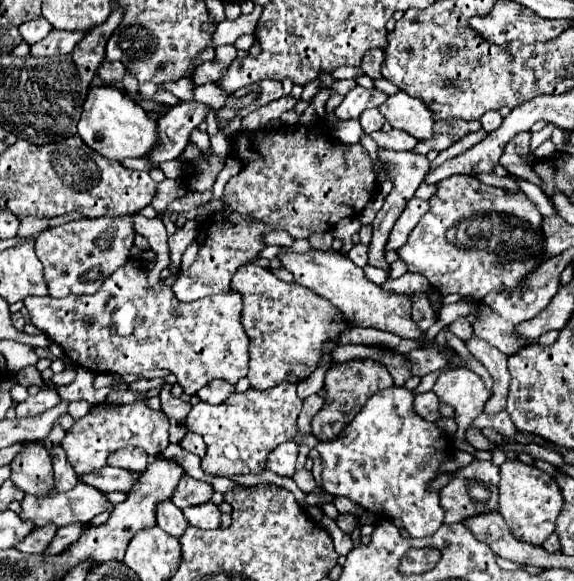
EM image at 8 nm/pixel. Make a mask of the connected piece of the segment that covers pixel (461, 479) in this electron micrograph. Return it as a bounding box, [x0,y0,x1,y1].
[441,461,499,523]

